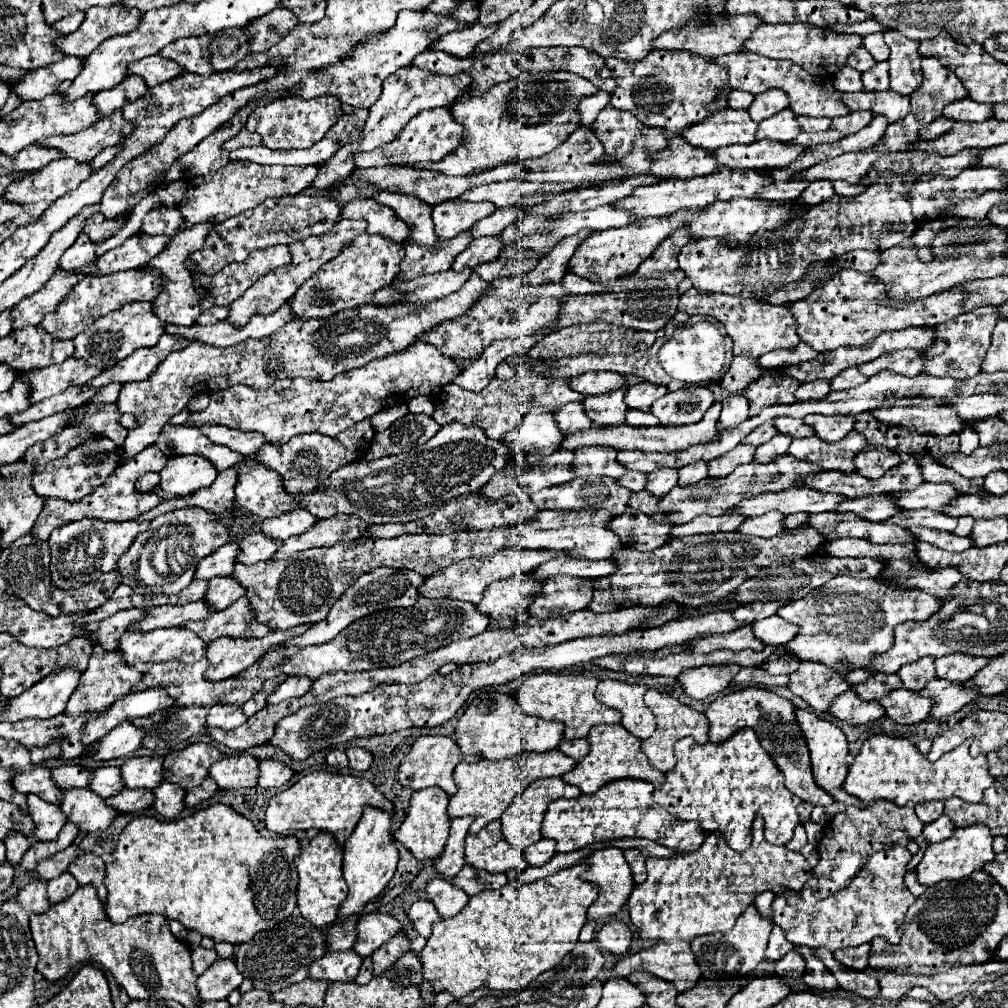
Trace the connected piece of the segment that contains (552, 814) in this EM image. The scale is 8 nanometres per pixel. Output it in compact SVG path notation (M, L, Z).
M617 780L617 784L607 784L593 796L583 794L577 800L555 800L547 808L541 832L545 838L557 842L557 852L575 852L595 842L619 838L647 838L677 852L697 850L705 840L705 834L697 828L697 824L681 824L681 820L673 820L665 808L651 800L651 794L653 784L645 784L641 780Z

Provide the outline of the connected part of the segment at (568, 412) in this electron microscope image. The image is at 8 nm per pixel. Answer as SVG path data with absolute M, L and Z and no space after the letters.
M565 404L565 408L561 408L561 412L557 412L555 420L557 420L563 436L569 436L573 432L589 430L589 426L591 426L589 418L585 416L583 404Z

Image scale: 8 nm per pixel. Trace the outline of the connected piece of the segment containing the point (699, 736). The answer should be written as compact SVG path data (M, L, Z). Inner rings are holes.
M649 690L645 694L645 704L647 708L653 712L655 720L657 720L657 730L653 732L651 738L647 738L643 742L643 752L647 754L649 762L661 770L661 772L669 772L673 766L675 766L675 756L673 756L673 744L679 740L679 738L685 738L685 736L695 736L695 740L699 740L699 744L705 744L709 740L709 720L705 714L677 702L675 698L671 698L669 694L663 694L663 692L657 692L657 690Z

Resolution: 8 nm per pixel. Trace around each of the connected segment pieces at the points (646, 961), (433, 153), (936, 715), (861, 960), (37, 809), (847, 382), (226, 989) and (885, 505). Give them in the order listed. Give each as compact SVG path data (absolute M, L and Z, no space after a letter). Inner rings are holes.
M669 940L639 954L625 956L615 964L609 978L627 976L635 970L647 970L657 978L671 982L677 992L687 992L701 980L701 968L689 948L689 942L683 940Z
M431 108L421 112L421 116L415 116L407 126L405 132L401 132L401 136L397 136L397 140L393 140L393 144L383 144L381 148L375 148L371 152L359 152L355 154L355 166L357 168L379 168L385 164L417 164L423 160L431 160L437 162L443 156L447 156L449 152L453 152L459 144L461 144L461 124L457 124L449 112L449 108Z
M933 678L923 690L919 690L919 694L935 700L929 712L929 720L939 720L949 714L955 714L977 696L975 690L965 690L963 684L949 684L941 678Z
M863 944L861 948L841 948L841 950L833 952L833 958L851 970L865 970L867 958L869 958L869 948L871 948L869 944Z
M27 796L27 804L31 810L31 818L37 824L35 836L41 842L57 840L61 828L67 824L67 816L61 812L59 806L43 802L39 796Z
M847 368L845 372L841 372L839 376L835 376L831 380L831 390L837 392L837 390L849 390L849 388L855 388L859 384L863 384L867 378L861 376L861 372L857 368Z
M217 958L197 980L201 1000L225 1000L243 982L237 966L229 958Z
M885 494L885 496L865 496L857 500L845 500L837 506L835 512L853 512L869 522L883 522L901 510L889 500L889 494Z

